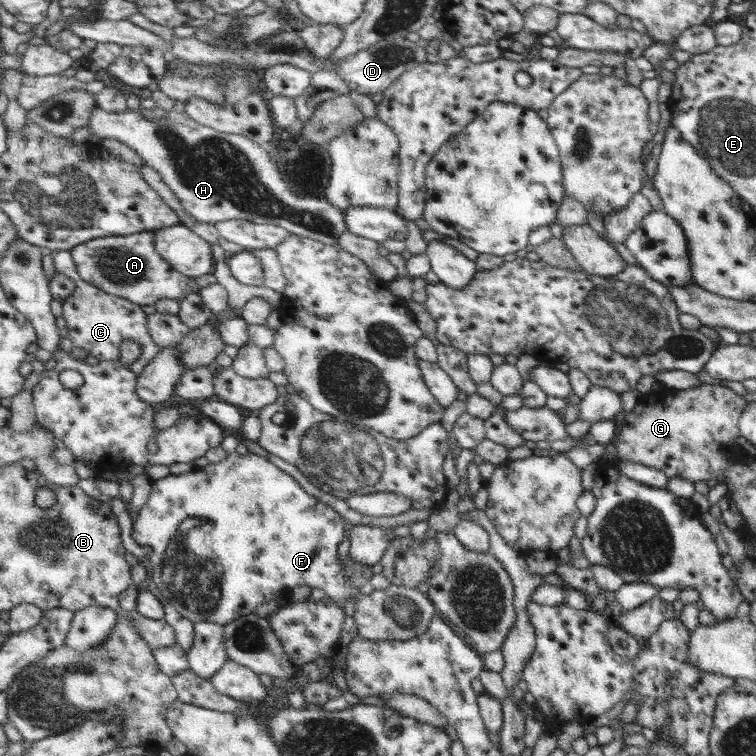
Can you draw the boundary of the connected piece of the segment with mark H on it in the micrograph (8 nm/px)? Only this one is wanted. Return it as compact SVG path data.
M98 105L92 113L91 121L89 124L93 133L93 139L96 140L106 140L106 139L115 139L129 146L132 146L140 156L144 157L145 164L153 167L157 172L163 177L164 182L168 184L171 190L178 196L179 200L183 207L187 210L188 213L191 213L198 221L206 222L206 224L221 223L224 221L242 219L249 220L255 223L260 224L276 224L287 228L293 234L298 236L307 236L311 239L316 239L322 241L323 243L340 246L340 239L343 234L349 229L347 223L347 212L340 208L338 205L332 204L330 200L322 197L307 197L297 195L294 190L290 188L288 181L285 179L284 171L280 169L280 166L273 160L273 154L270 154L268 150L268 145L262 146L258 142L248 139L247 137L242 137L242 135L229 134L227 132L220 132L216 128L212 128L210 125L202 124L194 118L190 118L190 115L187 113L180 113L173 109L166 118L158 118L148 120L141 110L128 109L125 113L113 113L107 110L104 110L100 105Z

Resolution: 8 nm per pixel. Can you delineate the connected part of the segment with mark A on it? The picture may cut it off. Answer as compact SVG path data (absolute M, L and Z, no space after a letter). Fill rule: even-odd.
M148 230L139 234L104 236L89 240L71 251L77 261L82 280L97 285L106 293L121 296L142 306L156 305L161 299L178 299L182 302L188 295L202 292L202 286L198 285L197 277L180 272L161 255L161 252L158 252L157 230Z

